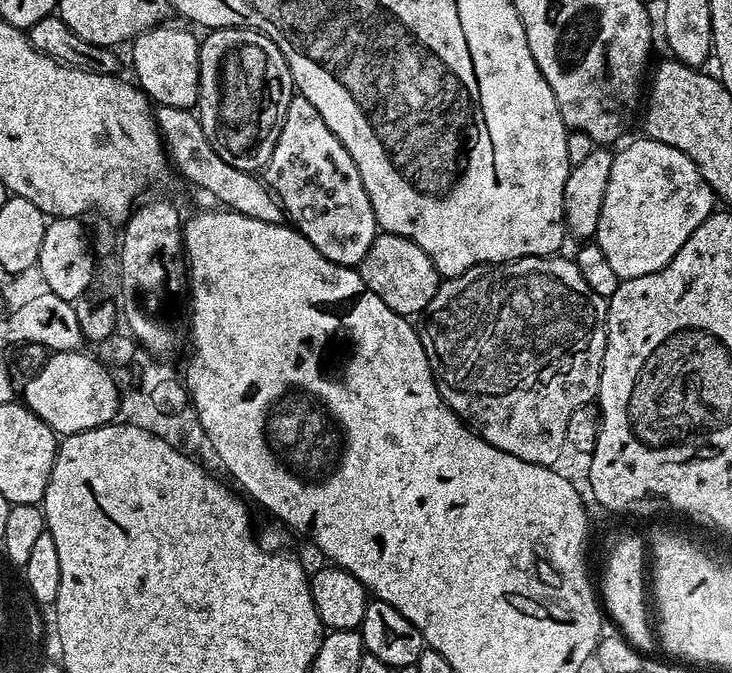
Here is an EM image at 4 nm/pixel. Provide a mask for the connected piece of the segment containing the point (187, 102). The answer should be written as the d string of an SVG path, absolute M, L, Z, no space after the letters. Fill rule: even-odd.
M161 26L152 28L142 33L131 41L132 68L136 71L135 83L143 88L148 99L160 106L174 106L175 108L187 108L189 110L197 107L199 98L199 50L201 41L192 32L184 28L168 28Z

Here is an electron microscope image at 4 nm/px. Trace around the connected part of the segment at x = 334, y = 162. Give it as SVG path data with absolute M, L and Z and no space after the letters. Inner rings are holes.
M296 94L286 110L281 134L262 179L280 202L291 227L306 237L330 262L347 268L358 266L378 234L374 210L362 186L354 158L338 142L334 130L322 122L311 102Z

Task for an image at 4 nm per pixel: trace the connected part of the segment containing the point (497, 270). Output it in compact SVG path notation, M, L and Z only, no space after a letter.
M563 255L527 256L521 260L508 260L504 264L479 264L457 276L447 277L441 283L434 298L426 305L418 320L418 331L422 350L426 350L426 358L430 362L432 380L436 384L444 403L489 444L506 454L514 454L514 458L522 458L531 464L545 466L555 465L560 451L564 448L564 435L568 432L568 423L572 415L583 404L597 399L600 391L600 367L606 350L606 330L608 329L608 302L599 296L588 285L586 277L572 260L563 260Z

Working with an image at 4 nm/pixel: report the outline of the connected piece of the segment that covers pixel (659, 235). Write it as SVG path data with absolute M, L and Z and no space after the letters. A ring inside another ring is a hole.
M639 138L633 144L628 144L619 153L618 151L612 157L612 165L610 166L610 182L606 186L606 198L602 202L602 214L598 218L598 230L594 237L594 244L600 247L600 252L604 255L604 260L608 263L610 271L620 280L629 280L630 278L638 278L642 274L650 274L656 272L662 266L666 266L666 262L670 262L670 258L674 258L674 254L678 254L678 250L682 250L682 246L686 242L686 238L690 238L690 234L694 234L694 230L698 230L698 226L702 226L702 222L714 211L714 193L710 185L702 178L702 174L698 170L698 166L686 154L682 154L682 150L678 150L674 146L666 146L657 140L647 138Z

